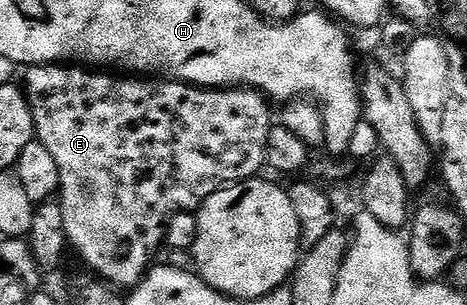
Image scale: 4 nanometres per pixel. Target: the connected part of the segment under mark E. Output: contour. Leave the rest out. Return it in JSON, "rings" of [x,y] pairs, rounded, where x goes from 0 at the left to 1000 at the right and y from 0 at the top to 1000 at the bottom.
{"rings":[[[84,207],[77,220],[56,220],[51,239],[56,239],[58,272],[51,295],[64,321],[64,351],[73,361],[79,466],[96,482],[103,502],[111,502],[111,515],[120,515],[120,528],[133,548],[128,662],[141,715],[141,761],[150,777],[150,810],[167,820],[169,843],[195,875],[186,879],[212,918],[246,944],[287,948],[313,915],[332,859],[328,849],[338,836],[338,820],[345,816],[347,797],[351,810],[358,793],[360,748],[375,711],[392,698],[422,695],[445,646],[454,646],[478,613],[559,577],[572,544],[570,505],[578,433],[591,403],[591,377],[578,367],[580,328],[557,298],[520,282],[499,292],[413,285],[407,272],[385,272],[377,259],[345,252],[255,252],[218,226],[186,226],[176,213],[120,207]]]}

